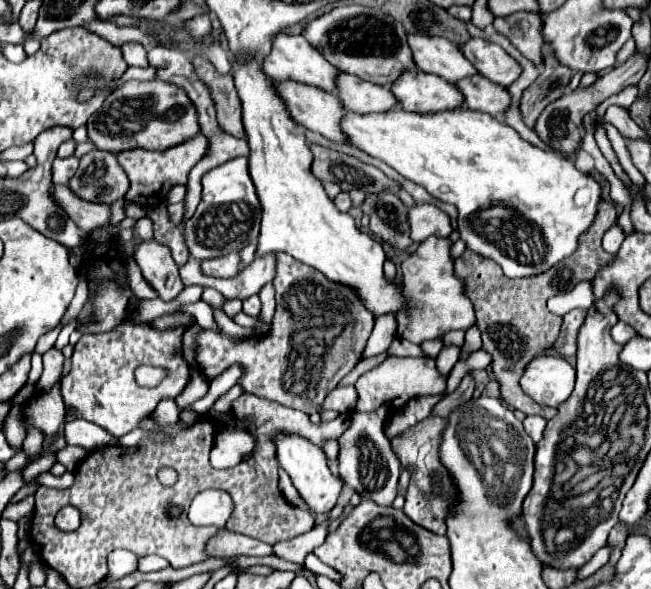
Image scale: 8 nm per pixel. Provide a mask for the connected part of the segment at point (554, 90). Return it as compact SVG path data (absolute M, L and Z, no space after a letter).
M544 53L542 73L524 91L522 101L520 101L520 113L528 127L534 129L536 119L544 111L544 107L568 91L570 79L572 79L572 69L558 65L558 61L552 61L552 57L548 57L548 53Z

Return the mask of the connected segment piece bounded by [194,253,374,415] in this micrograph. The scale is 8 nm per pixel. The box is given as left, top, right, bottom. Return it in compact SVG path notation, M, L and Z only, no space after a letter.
M278 253L274 287L276 287L276 313L270 331L262 337L240 339L226 335L222 331L202 329L194 343L198 367L202 375L208 381L212 381L220 377L228 367L240 365L244 369L238 381L242 391L282 403L292 409L300 409L308 415L320 413L326 395L332 389L336 389L340 379L346 377L362 359L362 351L374 327L374 317L364 309L364 305L360 305L360 299L356 297L356 293L352 293L352 289L330 283L324 275L316 273L312 267L298 263L294 257L288 257L286 253Z

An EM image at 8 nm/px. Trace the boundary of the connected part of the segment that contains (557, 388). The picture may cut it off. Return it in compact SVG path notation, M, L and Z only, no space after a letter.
M540 355L526 365L520 377L520 387L538 405L556 407L570 397L574 375L574 367L564 357Z

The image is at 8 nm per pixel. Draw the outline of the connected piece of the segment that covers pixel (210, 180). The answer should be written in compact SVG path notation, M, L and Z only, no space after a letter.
M236 157L208 171L202 177L202 185L202 201L194 217L184 225L184 237L190 255L202 261L238 253L260 233L260 203L248 173L248 157Z

